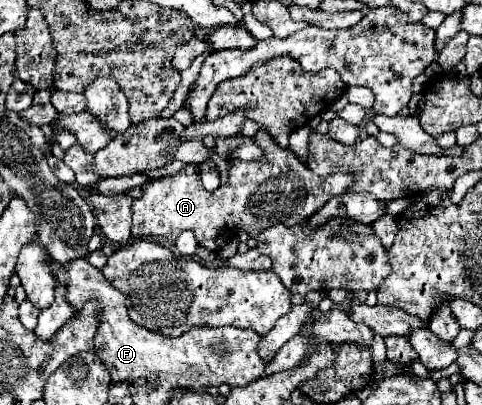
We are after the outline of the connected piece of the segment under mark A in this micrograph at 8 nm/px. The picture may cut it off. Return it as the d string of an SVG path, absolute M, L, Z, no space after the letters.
M256 133L254 141L258 141L258 145L262 145L262 149L266 149L266 153L270 153L270 161L228 161L230 177L228 177L228 183L222 185L222 191L208 193L202 187L194 165L186 165L176 175L160 177L146 183L142 187L144 195L132 203L132 235L142 237L142 239L166 237L168 241L176 241L184 229L192 229L196 235L196 241L204 249L218 251L230 239L230 233L236 235L238 229L244 229L250 237L256 237L262 229L268 229L270 225L276 225L276 223L298 225L298 223L306 221L310 215L314 215L328 199L342 195L344 191L348 191L354 185L354 173L350 173L350 171L336 171L328 177L312 175L306 169L306 165L302 165L302 161L298 161L294 155L288 157L288 149L274 145L274 141L268 133Z

